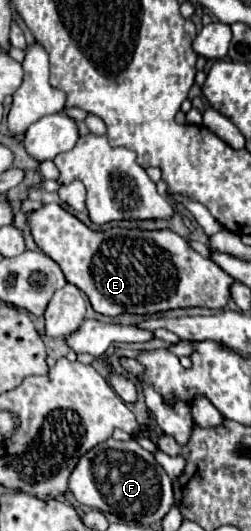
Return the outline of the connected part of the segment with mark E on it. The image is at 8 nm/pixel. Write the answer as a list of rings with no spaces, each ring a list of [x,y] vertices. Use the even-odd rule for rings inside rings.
[[[43,204],[39,210],[27,212],[27,224],[39,250],[61,266],[67,282],[85,292],[93,310],[99,314],[153,314],[187,306],[223,308],[231,298],[229,286],[233,284],[233,278],[213,260],[195,252],[185,238],[171,230],[143,232],[111,228],[107,234],[93,232],[59,204]]]

